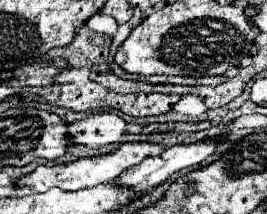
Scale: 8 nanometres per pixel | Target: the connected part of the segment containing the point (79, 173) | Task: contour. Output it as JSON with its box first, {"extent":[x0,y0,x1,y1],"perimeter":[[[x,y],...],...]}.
{"extent":[18,141,164,193],"perimeter":[[[140,141],[140,143],[122,143],[116,151],[106,153],[106,155],[96,155],[96,157],[82,157],[76,159],[72,163],[62,163],[62,165],[40,165],[36,167],[30,175],[22,177],[18,181],[18,185],[30,185],[34,187],[38,193],[48,191],[50,187],[60,187],[66,191],[78,191],[78,189],[86,189],[86,187],[94,187],[100,183],[112,183],[116,181],[128,167],[132,165],[140,165],[144,157],[148,155],[160,155],[164,151],[164,147],[160,143],[150,143],[150,141]]]}

